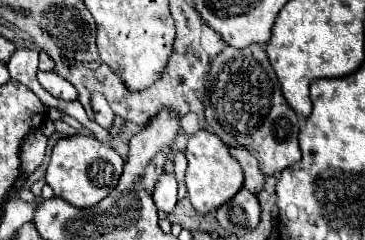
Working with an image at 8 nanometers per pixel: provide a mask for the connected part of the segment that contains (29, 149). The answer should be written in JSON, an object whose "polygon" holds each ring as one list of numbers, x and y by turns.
{"polygon":[[35,129,31,131,25,141,23,141,23,149,21,149,21,171,23,175,31,175,43,161,45,157,45,147,47,147,47,137]]}

